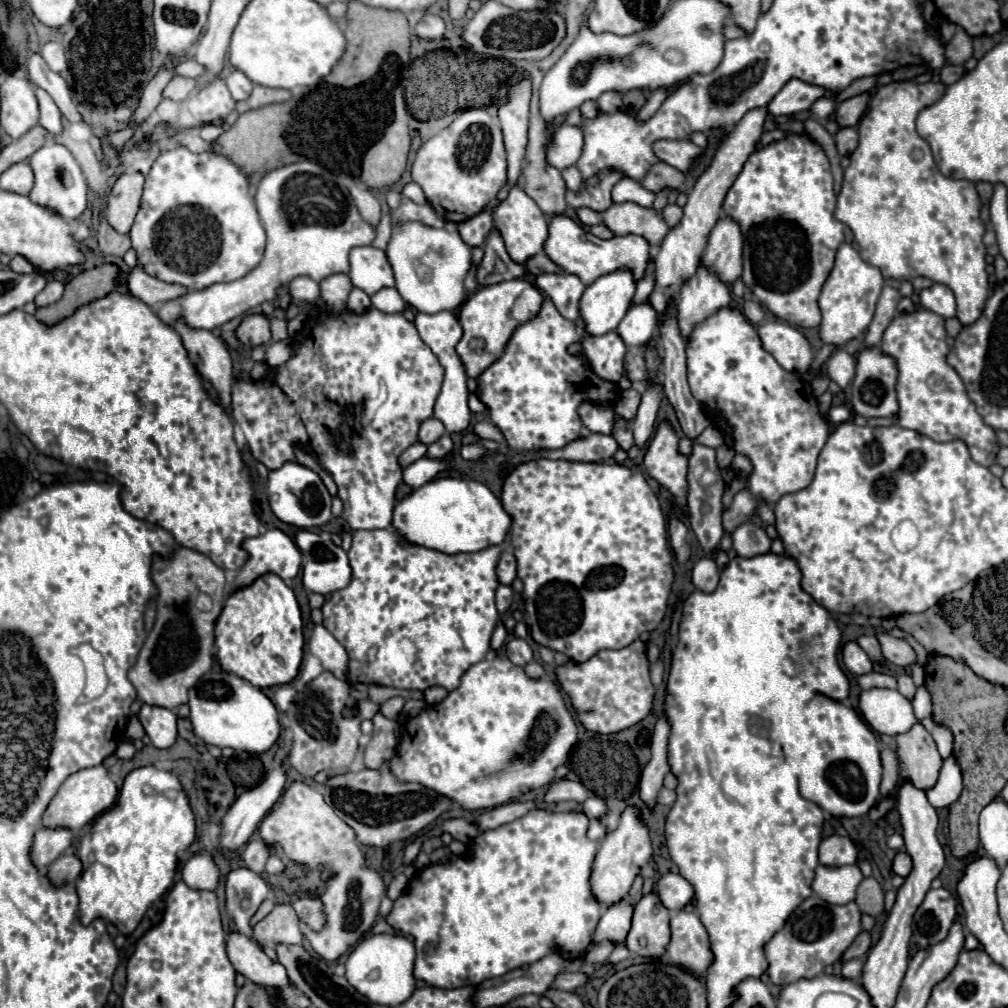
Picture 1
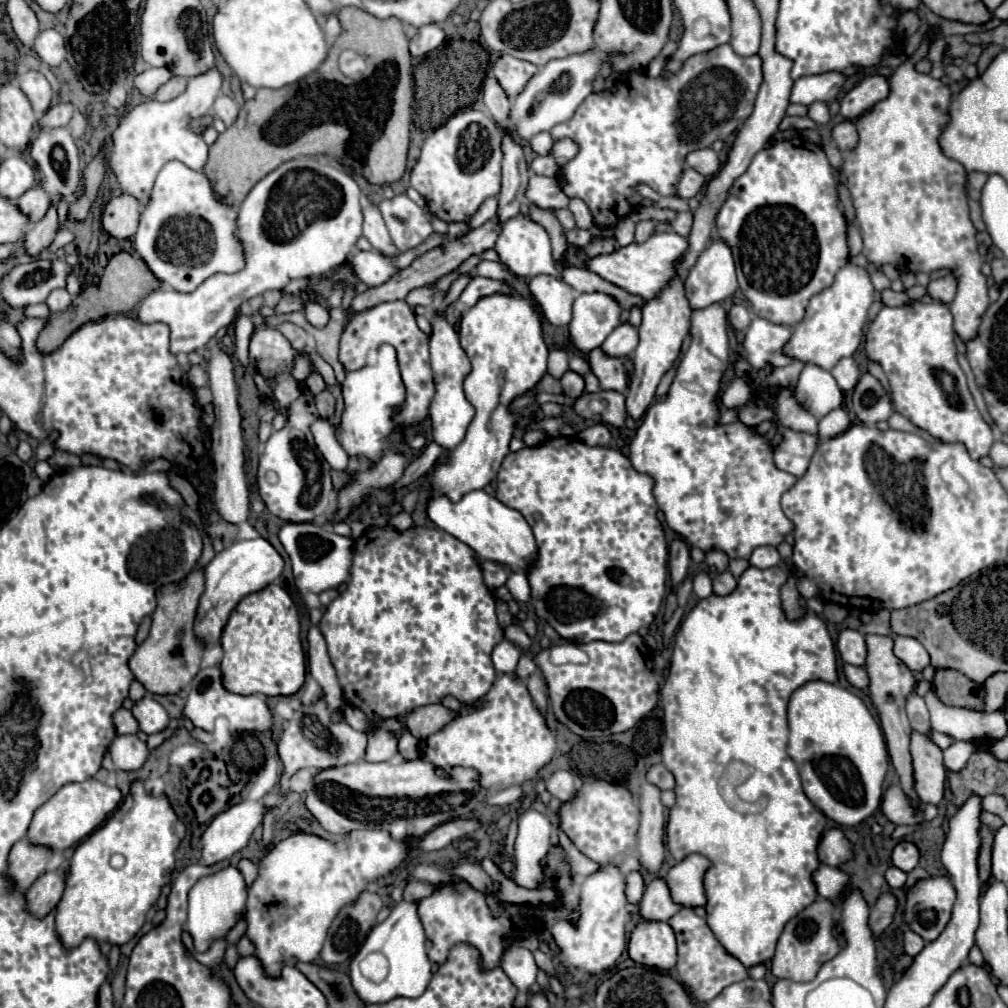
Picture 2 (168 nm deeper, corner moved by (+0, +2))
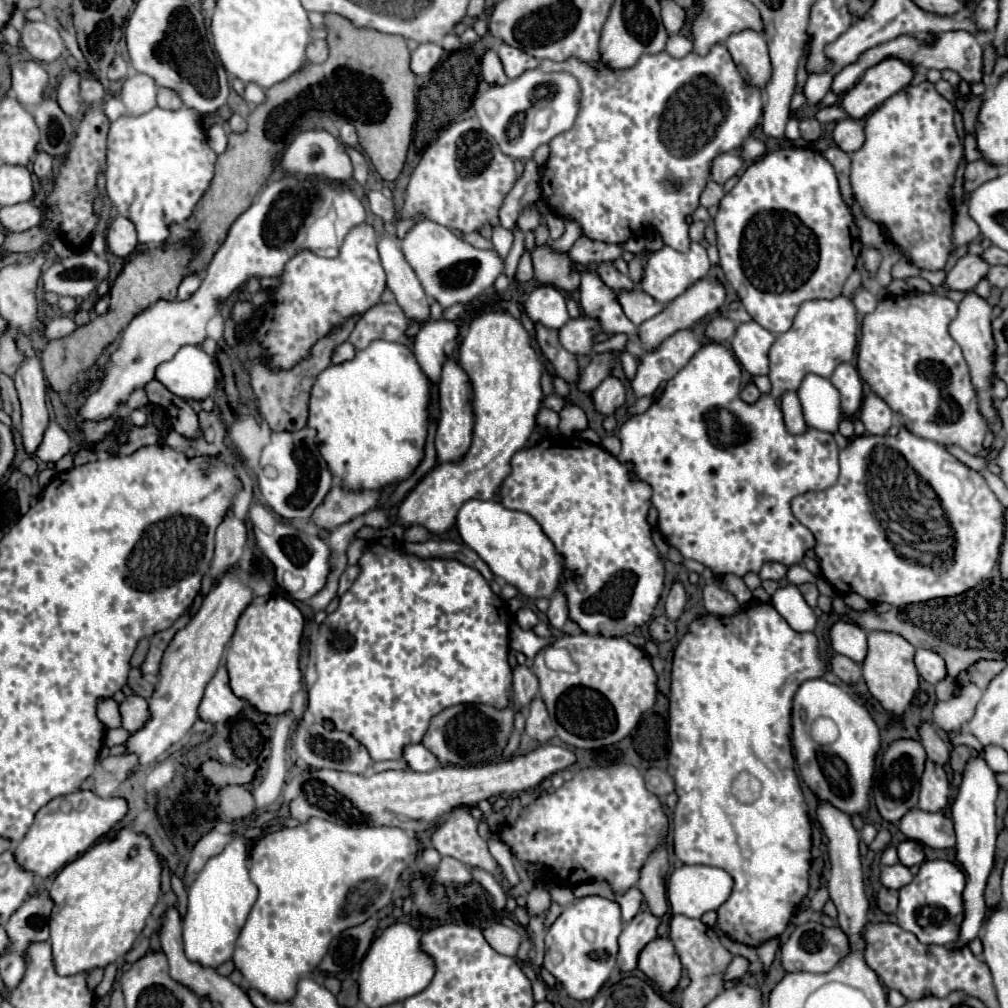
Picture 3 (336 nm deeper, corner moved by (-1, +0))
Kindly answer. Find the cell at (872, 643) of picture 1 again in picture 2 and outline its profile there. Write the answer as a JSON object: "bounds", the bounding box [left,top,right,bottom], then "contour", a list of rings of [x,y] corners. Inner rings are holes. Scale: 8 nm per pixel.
{"bounds":[864,635,916,795],"contour":[[[866,635],[866,647],[868,647],[868,657],[866,657],[864,669],[868,671],[868,677],[870,677],[870,685],[868,685],[870,699],[878,711],[880,725],[882,725],[886,745],[888,745],[888,753],[890,753],[892,763],[896,767],[900,785],[908,795],[912,795],[914,793],[914,775],[912,775],[912,759],[910,759],[912,727],[908,723],[904,707],[906,707],[908,695],[914,693],[916,679],[914,679],[912,671],[908,667],[904,667],[904,663],[894,655],[892,635]]]}

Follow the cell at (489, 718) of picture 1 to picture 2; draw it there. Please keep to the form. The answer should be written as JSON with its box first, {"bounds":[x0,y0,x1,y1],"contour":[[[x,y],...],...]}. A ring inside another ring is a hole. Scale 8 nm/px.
{"bounds":[420,675,556,791],"contour":[[[498,675],[488,695],[482,697],[482,707],[464,707],[460,717],[426,741],[420,741],[420,747],[424,759],[432,761],[440,773],[446,773],[456,765],[472,767],[482,775],[480,785],[498,791],[534,779],[552,759],[556,751],[556,735],[548,729],[544,717],[534,707],[522,679]]]}

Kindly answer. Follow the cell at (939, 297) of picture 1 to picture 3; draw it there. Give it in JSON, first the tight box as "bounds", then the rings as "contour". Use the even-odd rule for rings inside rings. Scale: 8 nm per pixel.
{"bounds":[937,253,989,293],"contour":[[[967,253],[947,273],[943,285],[937,291],[939,293],[947,293],[947,291],[971,291],[981,281],[981,277],[987,275],[987,271],[989,271],[989,265],[979,255]]]}

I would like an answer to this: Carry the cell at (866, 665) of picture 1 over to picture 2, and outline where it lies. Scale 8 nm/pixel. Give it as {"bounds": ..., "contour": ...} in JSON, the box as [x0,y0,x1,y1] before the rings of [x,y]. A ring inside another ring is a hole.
{"bounds":[836,629,866,665],"contour":[[[854,629],[840,631],[836,649],[844,663],[864,665],[864,661],[866,661],[866,643],[864,643],[864,635],[860,631],[854,631]]]}

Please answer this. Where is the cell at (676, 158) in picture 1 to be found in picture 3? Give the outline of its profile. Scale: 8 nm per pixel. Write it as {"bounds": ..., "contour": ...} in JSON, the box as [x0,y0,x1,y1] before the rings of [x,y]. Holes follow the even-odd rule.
{"bounds":[711,153,743,185],"contour":[[[721,153],[711,163],[711,179],[715,183],[723,185],[727,179],[731,179],[741,169],[741,165],[743,165],[743,161],[737,155],[733,155],[733,153]]]}

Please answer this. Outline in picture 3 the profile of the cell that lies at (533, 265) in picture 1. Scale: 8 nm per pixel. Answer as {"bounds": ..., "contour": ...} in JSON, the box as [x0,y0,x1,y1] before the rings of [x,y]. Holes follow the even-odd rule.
{"bounds":[615,291,665,325],"contour":[[[615,291],[615,293],[627,319],[633,321],[635,325],[641,325],[643,321],[655,317],[665,307],[663,303],[655,301],[651,295],[643,291]]]}

